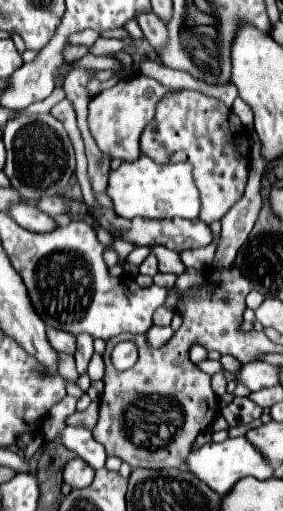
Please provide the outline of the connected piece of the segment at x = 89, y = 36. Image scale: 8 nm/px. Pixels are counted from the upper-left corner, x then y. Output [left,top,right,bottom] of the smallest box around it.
[67,30,99,46]

